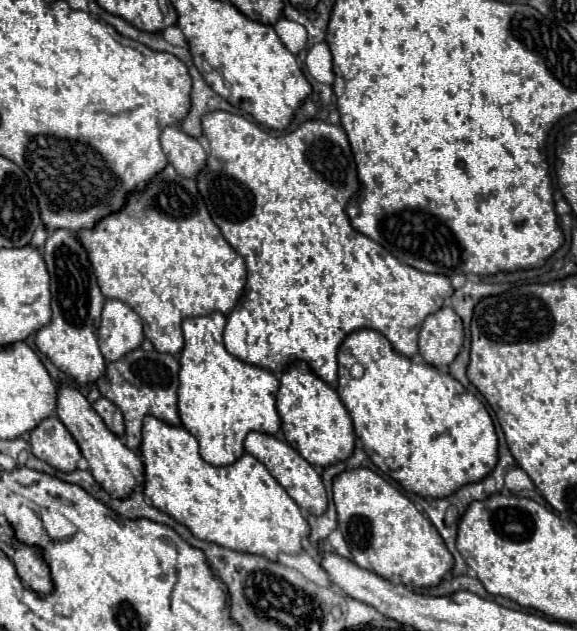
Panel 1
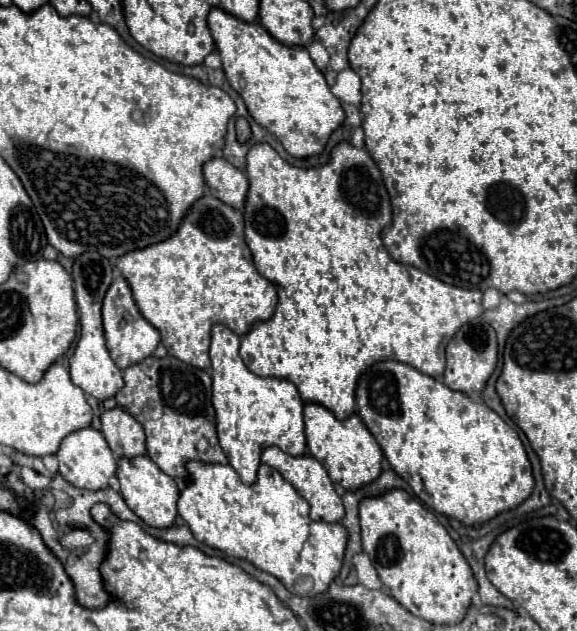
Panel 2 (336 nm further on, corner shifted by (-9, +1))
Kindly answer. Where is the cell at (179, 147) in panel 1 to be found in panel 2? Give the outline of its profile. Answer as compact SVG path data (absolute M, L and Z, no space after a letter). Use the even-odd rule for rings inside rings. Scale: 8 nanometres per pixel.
M212 158L204 164L204 178L206 186L210 188L208 194L236 210L244 208L248 194L248 178L244 172L234 168L224 158Z

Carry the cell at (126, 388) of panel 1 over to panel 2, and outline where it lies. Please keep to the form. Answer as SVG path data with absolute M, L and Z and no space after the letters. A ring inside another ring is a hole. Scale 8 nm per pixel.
M150 356L142 360L140 364L134 364L124 370L124 388L116 394L118 408L134 416L144 432L146 432L146 450L148 456L156 462L156 466L172 476L172 478L186 478L188 470L186 464L196 460L196 462L208 462L208 464L228 464L216 436L216 414L212 406L212 378L206 370L198 370L194 366L188 366L180 362L178 358L166 356L166 358L156 358Z

